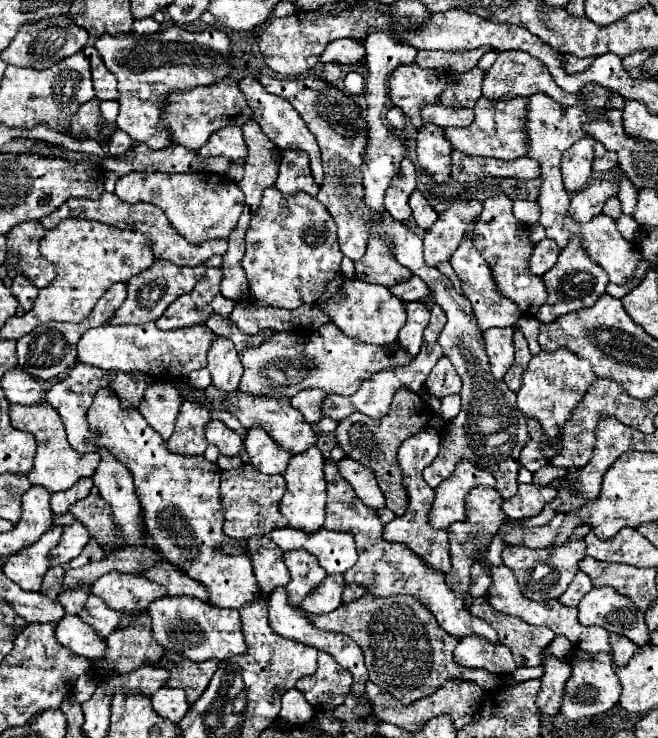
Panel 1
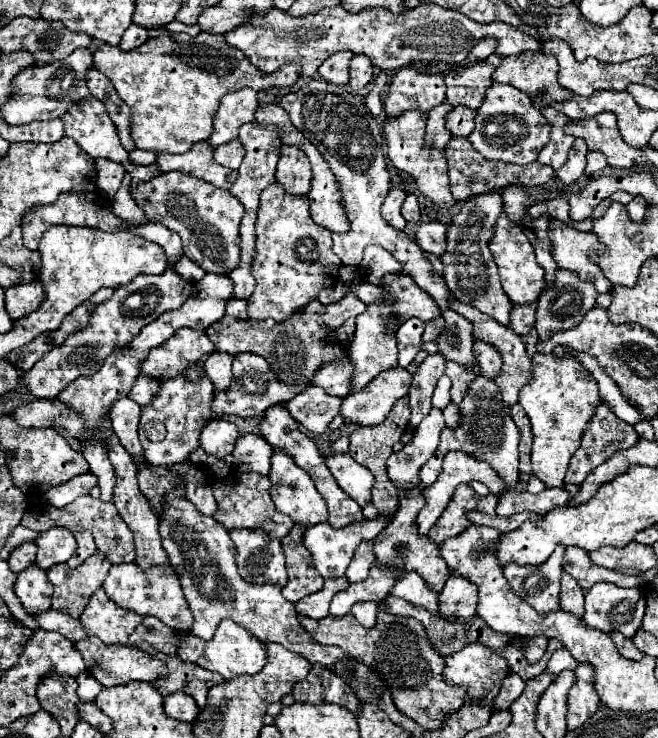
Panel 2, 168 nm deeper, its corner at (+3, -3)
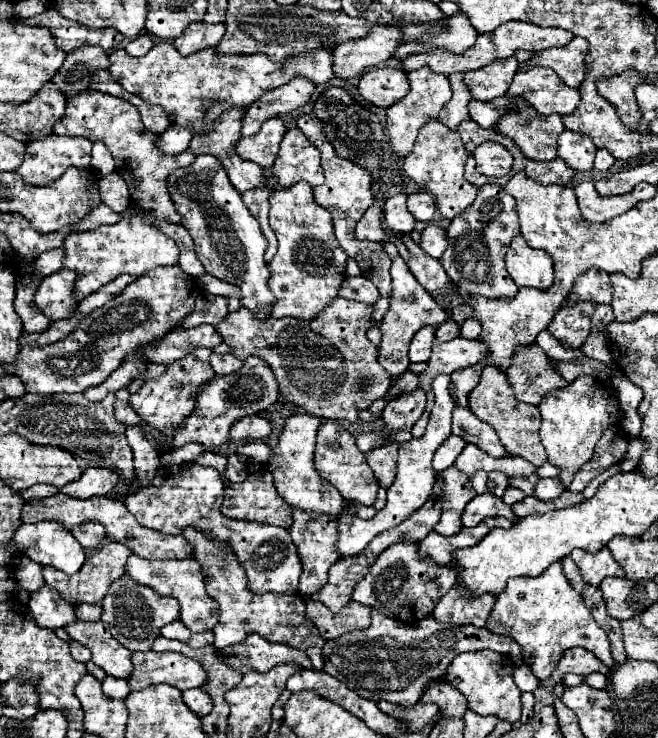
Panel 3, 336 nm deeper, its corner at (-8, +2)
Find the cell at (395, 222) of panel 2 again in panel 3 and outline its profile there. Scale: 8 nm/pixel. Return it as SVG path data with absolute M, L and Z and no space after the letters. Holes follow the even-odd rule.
M394 195L384 203L384 223L392 233L410 233L416 219L406 209L406 195Z

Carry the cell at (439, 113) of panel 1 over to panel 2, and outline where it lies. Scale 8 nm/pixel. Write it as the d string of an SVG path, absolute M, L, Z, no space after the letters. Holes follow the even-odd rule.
M455 106L447 114L447 128L455 138L467 138L473 132L473 124L475 124L475 110L467 106Z

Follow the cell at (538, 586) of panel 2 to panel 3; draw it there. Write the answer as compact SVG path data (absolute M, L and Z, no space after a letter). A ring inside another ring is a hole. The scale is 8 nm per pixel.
M562 561L552 563L540 577L510 579L506 591L496 597L496 605L486 621L486 627L492 633L514 639L522 647L522 657L538 681L548 679L556 669L560 655L572 647L584 647L604 665L614 665L614 659L610 657L610 641L596 625L582 597L570 587L562 571Z

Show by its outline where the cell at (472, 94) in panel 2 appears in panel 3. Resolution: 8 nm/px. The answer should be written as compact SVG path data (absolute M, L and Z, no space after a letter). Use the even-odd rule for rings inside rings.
M508 57L504 61L496 61L492 65L488 65L484 69L468 71L464 75L464 83L468 85L474 99L490 101L490 99L502 97L508 91L518 67L520 67L520 63L514 57Z

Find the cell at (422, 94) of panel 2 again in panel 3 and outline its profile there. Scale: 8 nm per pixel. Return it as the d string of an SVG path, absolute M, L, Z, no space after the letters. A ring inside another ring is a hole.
M422 67L418 71L408 73L410 81L410 93L398 101L396 105L386 109L386 131L388 131L388 143L392 149L392 155L396 157L406 157L412 151L412 145L416 143L420 127L424 127L428 121L438 119L440 109L450 101L452 91L446 75L438 75L428 67Z

